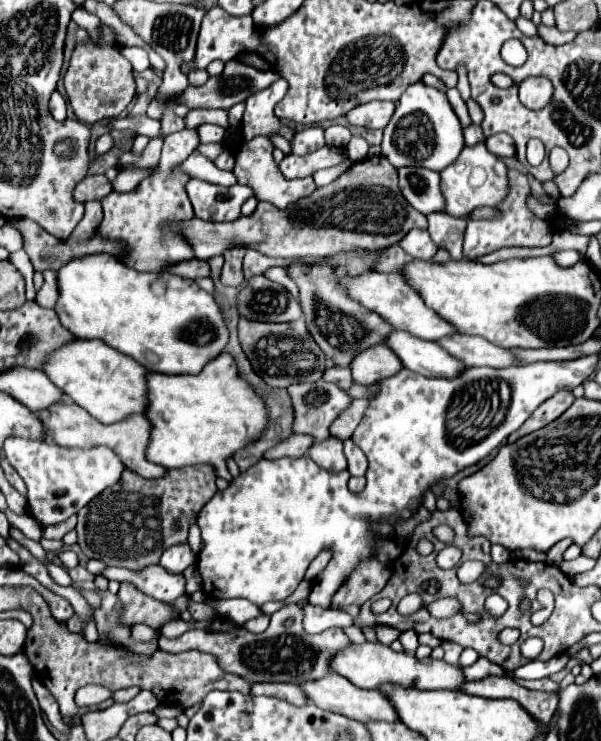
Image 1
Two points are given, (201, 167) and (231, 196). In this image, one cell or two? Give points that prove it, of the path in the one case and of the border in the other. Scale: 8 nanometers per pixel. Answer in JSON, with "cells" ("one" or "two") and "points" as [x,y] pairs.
{"cells":"two","points":[[187,179],[203,180],[213,185],[222,185],[223,187],[230,187],[237,184]]}

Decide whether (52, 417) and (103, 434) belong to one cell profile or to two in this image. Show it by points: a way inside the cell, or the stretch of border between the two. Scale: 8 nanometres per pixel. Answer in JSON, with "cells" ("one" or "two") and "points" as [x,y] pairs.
{"cells":"one","points":[[66,433]]}

